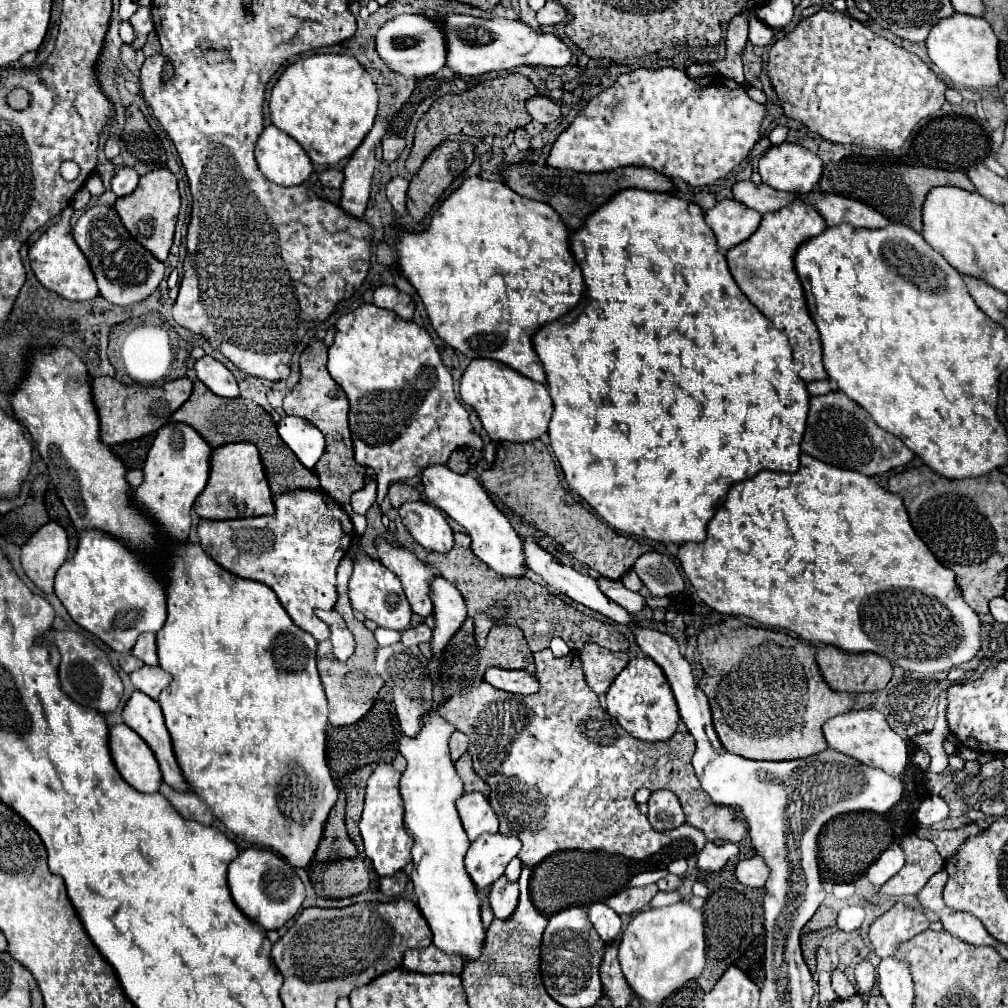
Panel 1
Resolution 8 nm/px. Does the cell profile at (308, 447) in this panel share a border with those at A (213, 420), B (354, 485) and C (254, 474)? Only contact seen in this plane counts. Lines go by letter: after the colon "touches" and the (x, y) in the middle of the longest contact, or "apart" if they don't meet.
A: touches (291, 449)
B: touches (316, 427)
C: apart

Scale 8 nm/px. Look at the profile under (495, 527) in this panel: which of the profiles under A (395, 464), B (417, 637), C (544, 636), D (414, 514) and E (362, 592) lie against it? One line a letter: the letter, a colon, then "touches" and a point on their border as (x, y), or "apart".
A: touches (431, 465)
B: apart
C: touches (487, 564)
D: touches (437, 507)
E: apart

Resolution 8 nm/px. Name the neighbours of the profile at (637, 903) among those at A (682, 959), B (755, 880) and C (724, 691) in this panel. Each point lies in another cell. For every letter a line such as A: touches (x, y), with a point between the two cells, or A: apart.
A: touches (640, 910)
B: apart
C: apart

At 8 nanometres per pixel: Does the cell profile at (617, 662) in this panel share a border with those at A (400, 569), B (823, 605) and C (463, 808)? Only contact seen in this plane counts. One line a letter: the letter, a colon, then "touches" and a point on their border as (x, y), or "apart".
A: apart
B: apart
C: apart

